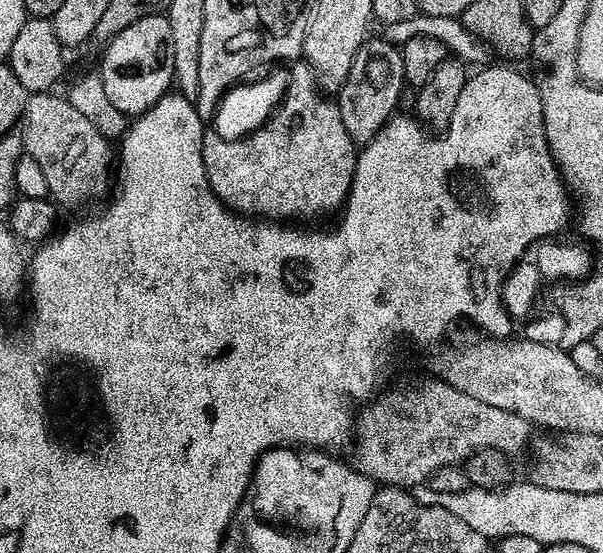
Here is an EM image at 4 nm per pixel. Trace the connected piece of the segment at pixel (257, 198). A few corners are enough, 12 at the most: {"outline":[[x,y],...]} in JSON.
{"outline":[[304,59],[239,141],[202,134],[223,205],[322,217],[359,150]]}

